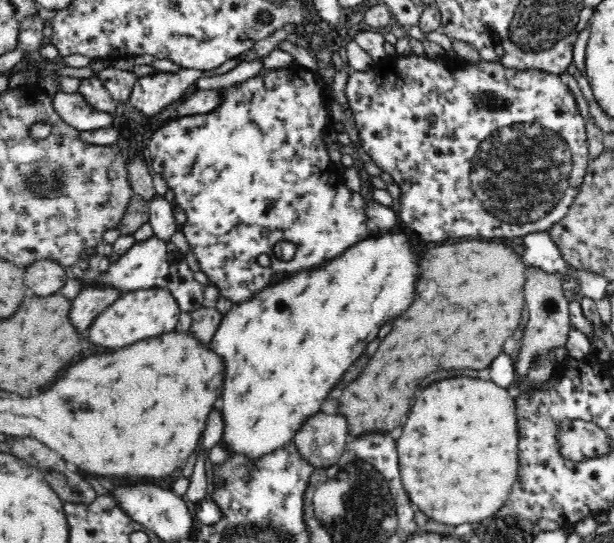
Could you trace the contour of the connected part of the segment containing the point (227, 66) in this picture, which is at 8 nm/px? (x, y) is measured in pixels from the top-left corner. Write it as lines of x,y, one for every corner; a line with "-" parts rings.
246,52
228,59
218,69
212,71
198,71
195,69
180,68
175,72
154,71
153,73
139,77
134,84
129,105
142,113
153,122
166,105
172,105
178,101
190,85
194,85
198,79
226,73
235,68
247,57

